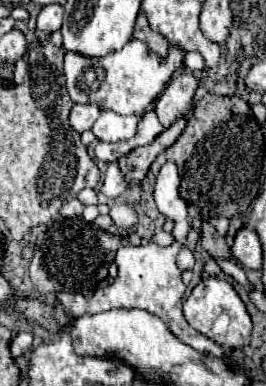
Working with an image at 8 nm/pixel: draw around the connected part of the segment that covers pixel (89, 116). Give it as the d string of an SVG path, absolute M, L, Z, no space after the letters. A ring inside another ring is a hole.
M93 103L75 105L73 111L71 111L71 115L69 115L69 123L71 123L71 127L73 127L75 131L83 133L83 131L91 129L91 125L93 125L95 119L99 117L99 113L101 113L101 109L99 109L97 105L93 105Z

